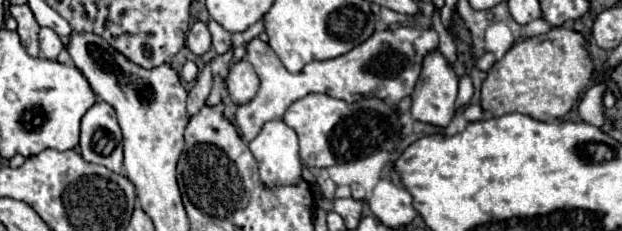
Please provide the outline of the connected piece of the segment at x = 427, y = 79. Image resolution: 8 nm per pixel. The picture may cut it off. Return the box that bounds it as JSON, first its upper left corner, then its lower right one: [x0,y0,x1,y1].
[410,52,458,128]

